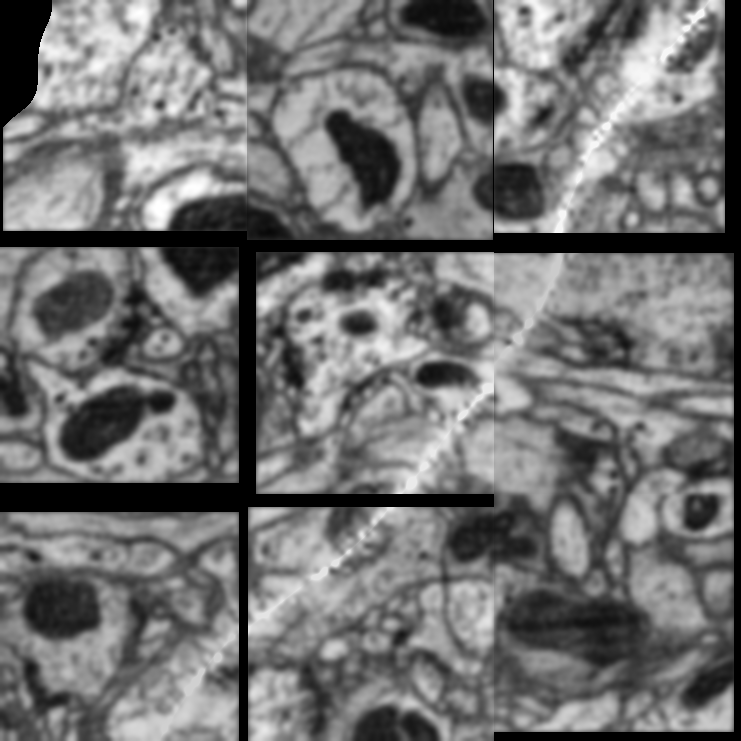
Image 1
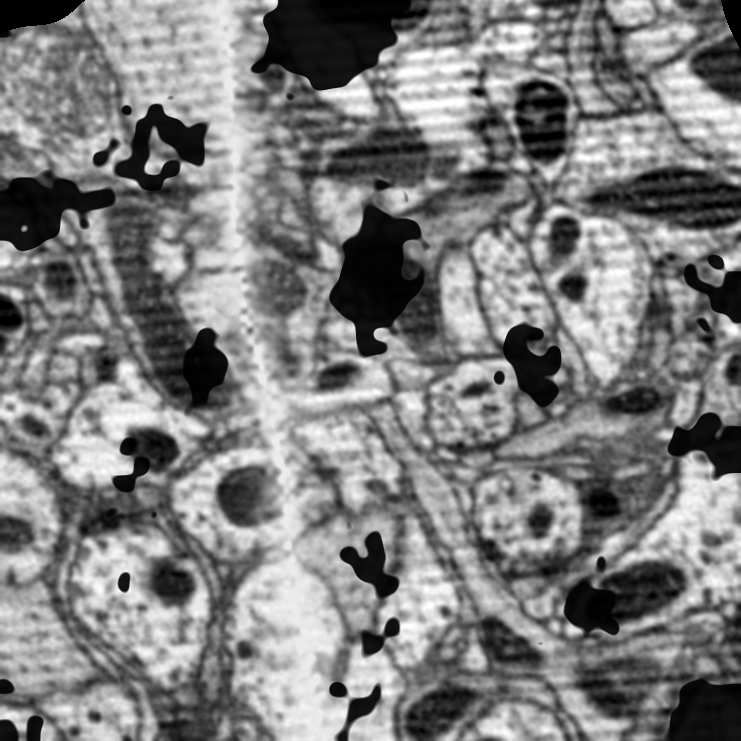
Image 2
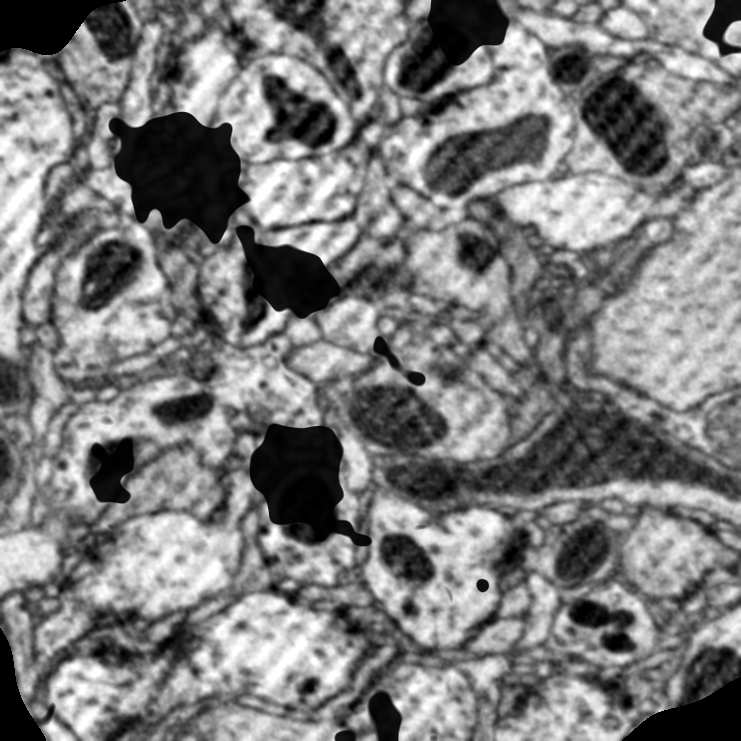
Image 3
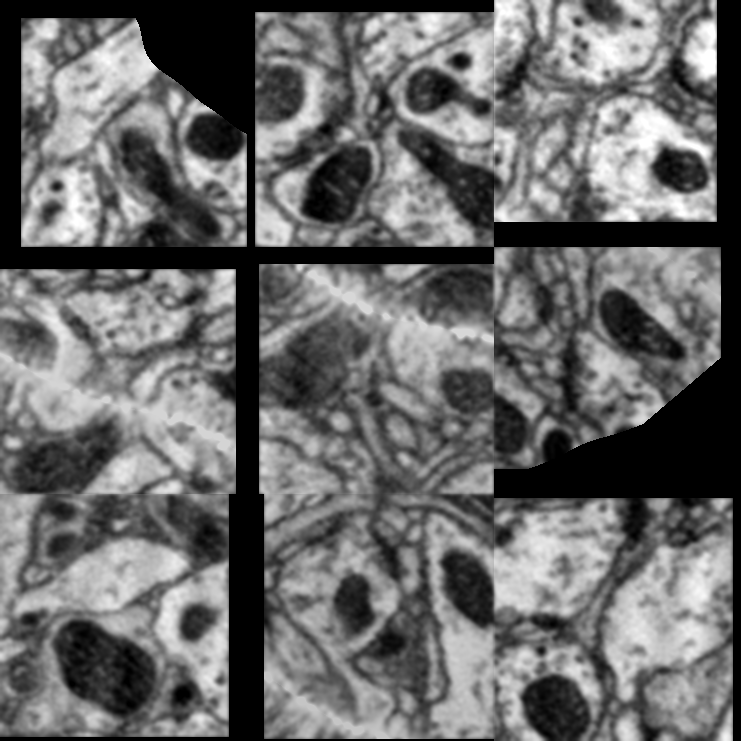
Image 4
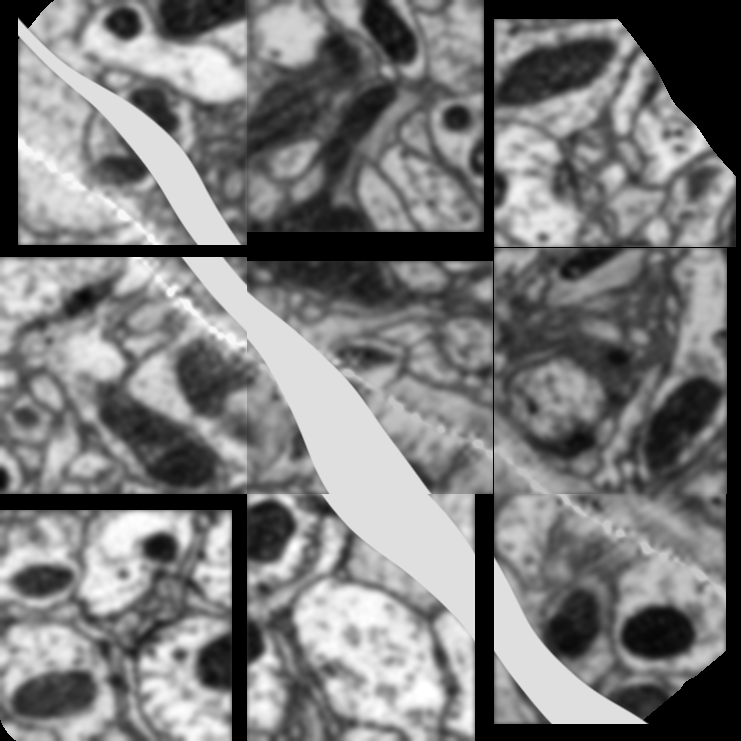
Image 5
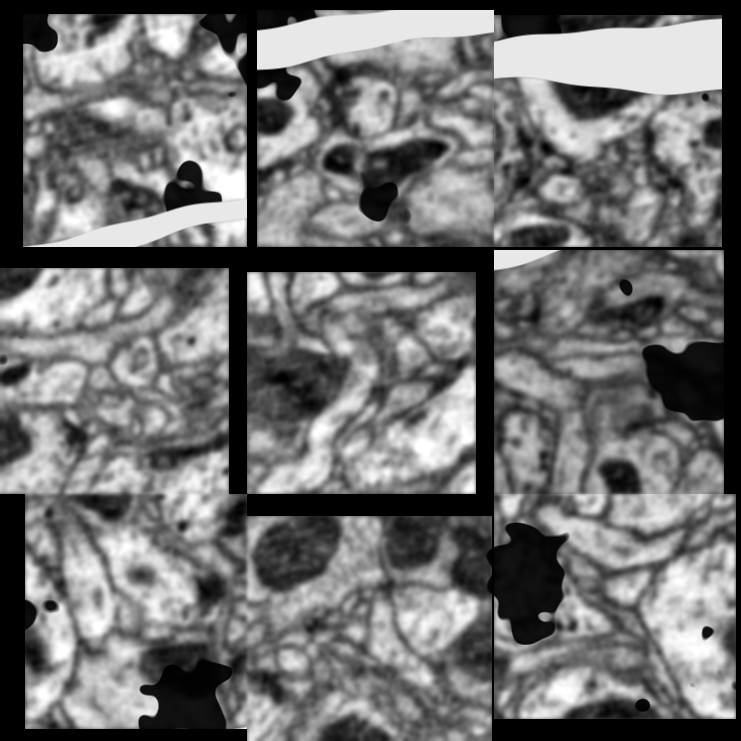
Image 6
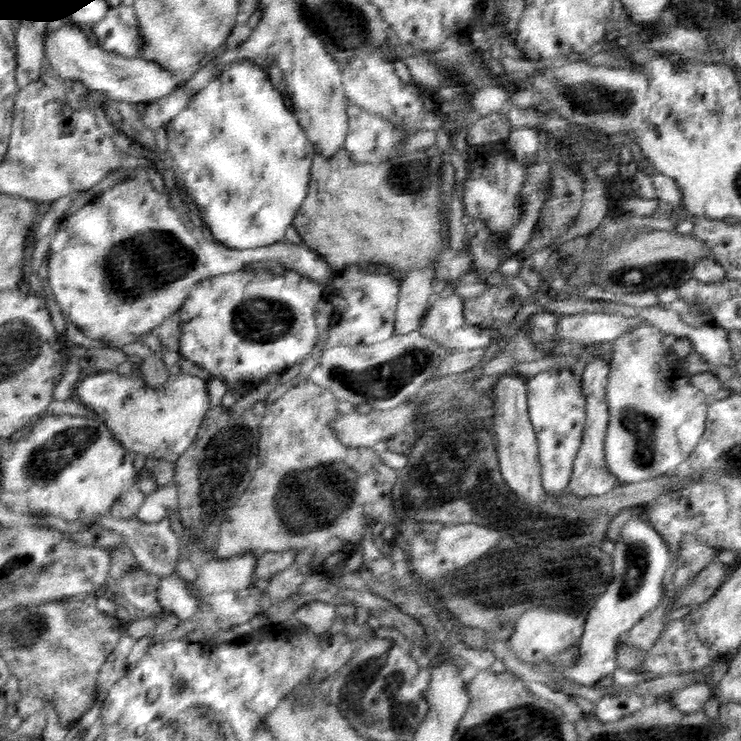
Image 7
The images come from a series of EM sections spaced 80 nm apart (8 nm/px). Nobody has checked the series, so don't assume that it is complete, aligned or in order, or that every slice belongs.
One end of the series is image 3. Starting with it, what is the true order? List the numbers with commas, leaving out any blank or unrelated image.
3, 4, 2, 5, 7, 6, 1

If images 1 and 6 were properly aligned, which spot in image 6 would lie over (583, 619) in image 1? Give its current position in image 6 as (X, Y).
(278, 374)

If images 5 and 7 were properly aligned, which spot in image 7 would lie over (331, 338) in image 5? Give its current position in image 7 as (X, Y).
(394, 413)

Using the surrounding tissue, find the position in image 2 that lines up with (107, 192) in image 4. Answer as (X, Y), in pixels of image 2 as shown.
(438, 660)

